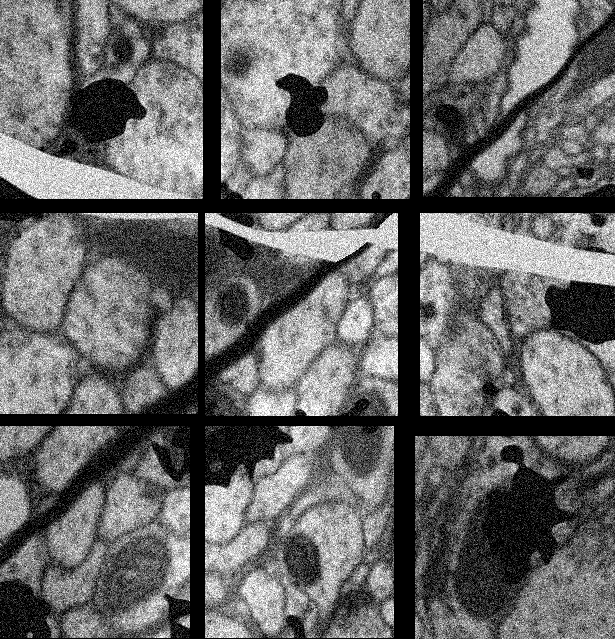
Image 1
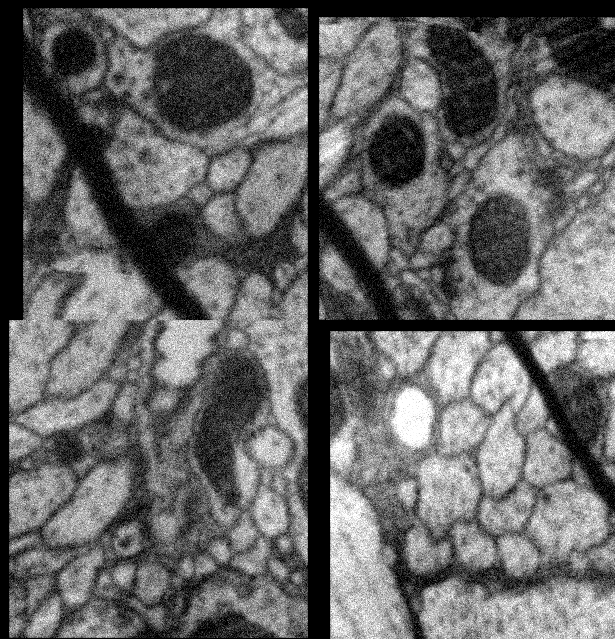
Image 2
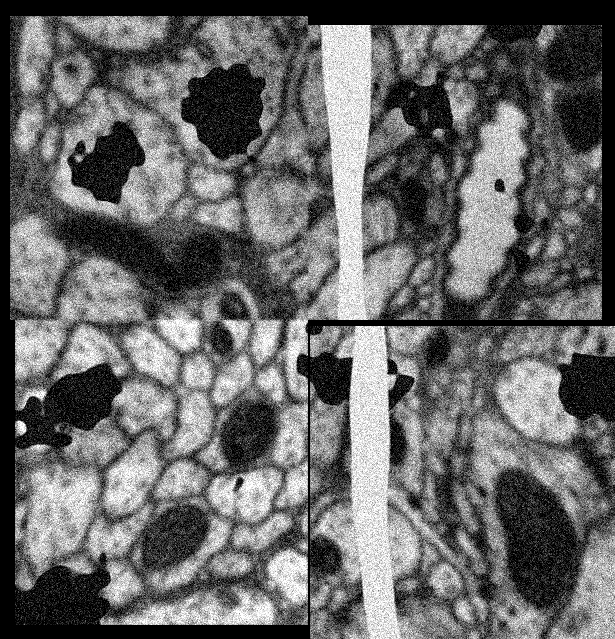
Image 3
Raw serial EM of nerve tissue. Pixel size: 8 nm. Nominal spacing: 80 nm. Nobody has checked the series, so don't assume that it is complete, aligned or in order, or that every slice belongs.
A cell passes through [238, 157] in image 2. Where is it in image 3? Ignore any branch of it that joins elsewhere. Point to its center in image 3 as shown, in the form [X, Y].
[212, 185]

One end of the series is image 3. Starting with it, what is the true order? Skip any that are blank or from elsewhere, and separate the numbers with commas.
3, 1, 2

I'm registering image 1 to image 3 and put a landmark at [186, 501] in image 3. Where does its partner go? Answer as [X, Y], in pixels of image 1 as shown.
[135, 541]

